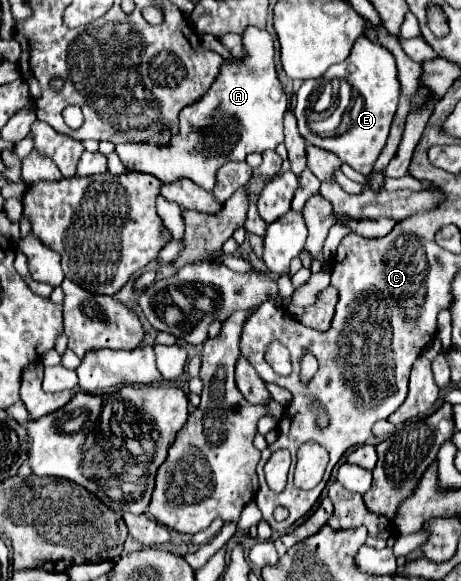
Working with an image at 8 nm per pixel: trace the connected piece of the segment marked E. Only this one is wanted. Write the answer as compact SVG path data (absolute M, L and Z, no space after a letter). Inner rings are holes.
M362 36L360 40L356 40L350 56L342 64L330 66L324 76L320 76L318 80L306 80L300 86L300 90L296 92L296 110L294 110L298 118L298 130L308 144L334 152L342 162L352 166L356 172L368 176L372 172L376 158L386 146L400 94L402 90L398 82L394 56L386 48L376 46L370 38ZM342 80L350 86L348 96L340 94ZM326 86L338 92L338 106L334 106L334 110L318 114L314 110L314 102L318 102Z

